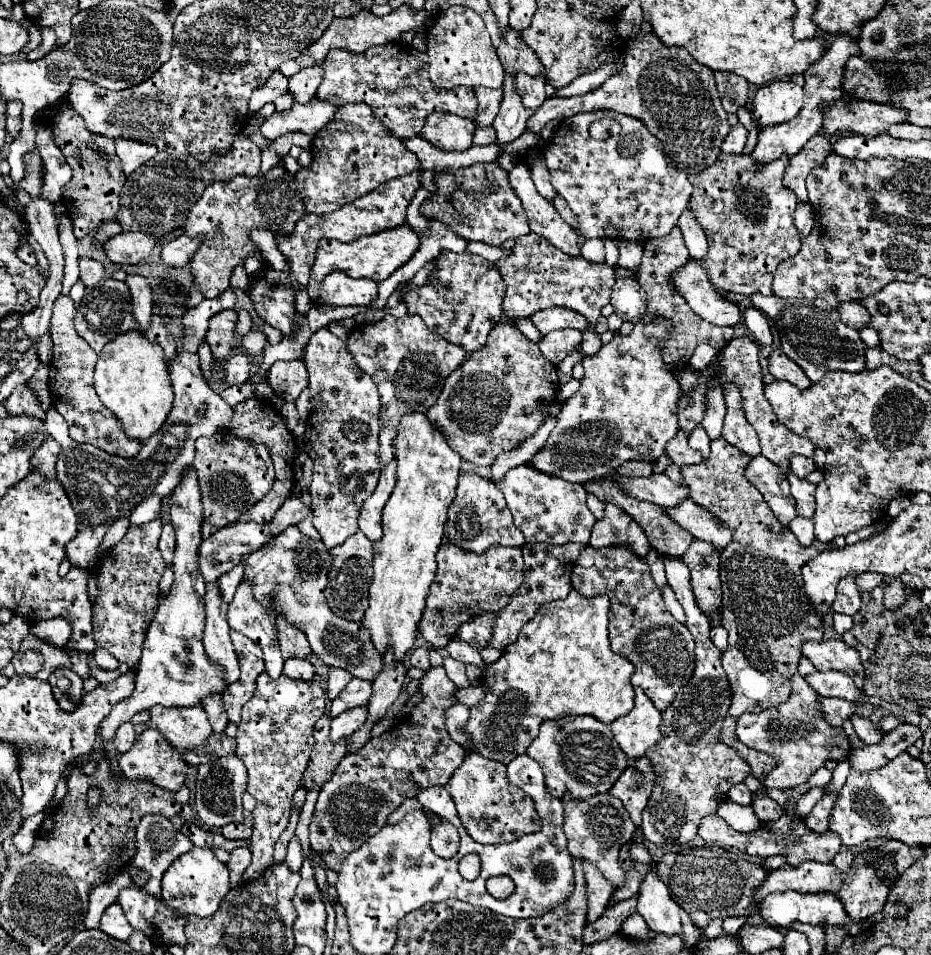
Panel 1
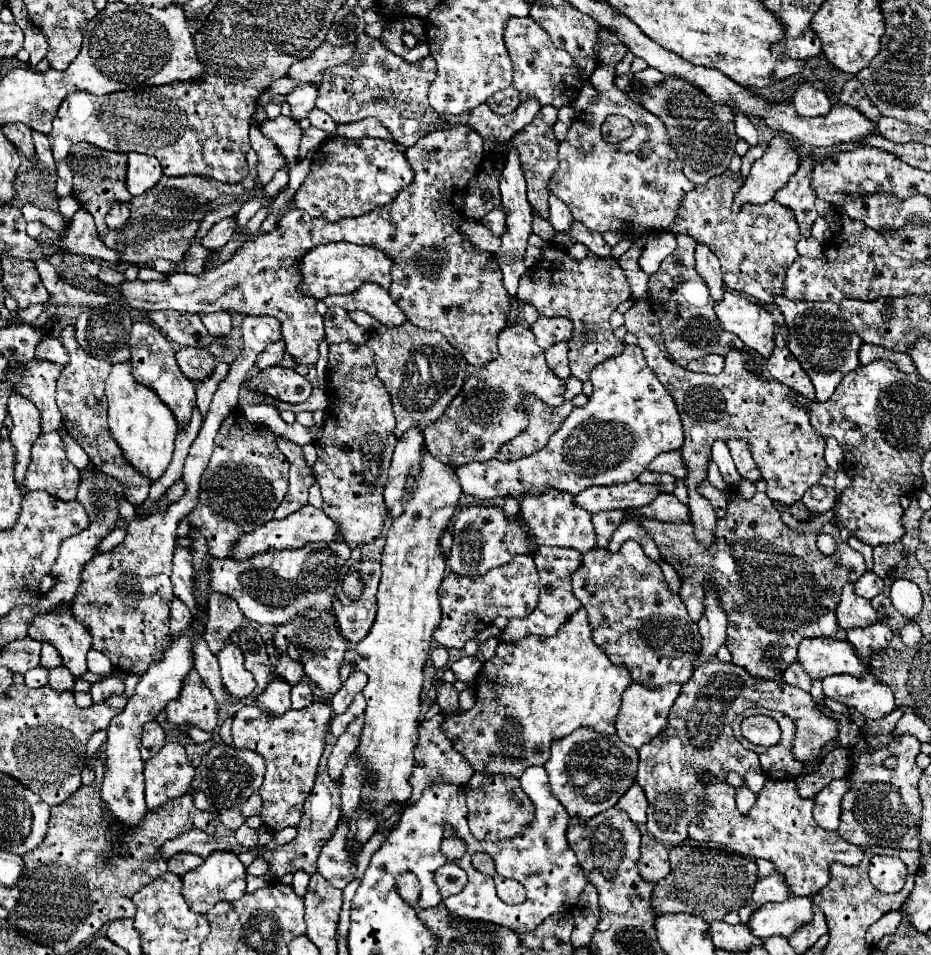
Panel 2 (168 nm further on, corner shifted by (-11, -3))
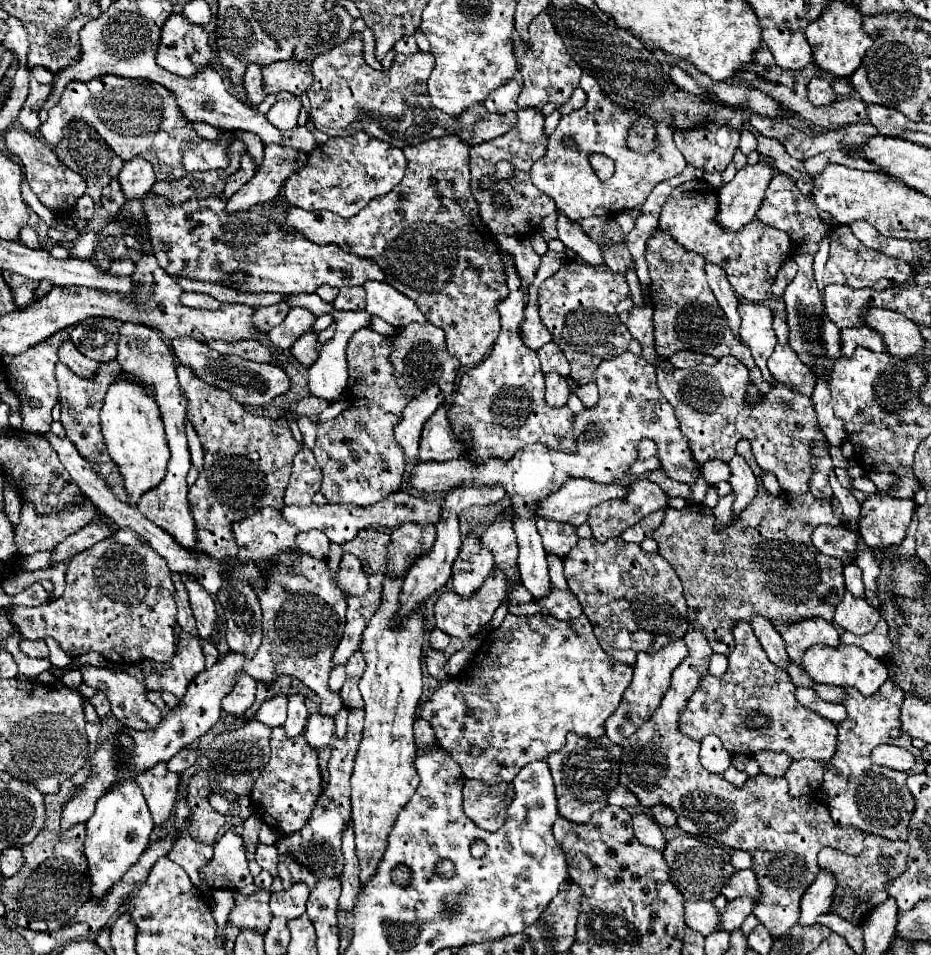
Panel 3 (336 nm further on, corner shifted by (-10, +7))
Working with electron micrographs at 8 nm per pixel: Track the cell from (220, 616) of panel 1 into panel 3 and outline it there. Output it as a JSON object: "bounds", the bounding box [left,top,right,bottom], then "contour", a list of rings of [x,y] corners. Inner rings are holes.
{"bounds":[223,676,255,718],"contour":[[[239,676],[239,684],[235,684],[233,692],[223,698],[223,710],[239,718],[253,702],[255,702],[255,680],[247,680],[247,676]]]}

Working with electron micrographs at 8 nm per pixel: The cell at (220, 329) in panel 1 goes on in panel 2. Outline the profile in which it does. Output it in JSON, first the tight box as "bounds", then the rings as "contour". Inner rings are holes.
{"bounds":[200,312,232,338],"contour":[[[216,312],[216,314],[202,314],[200,316],[204,326],[208,328],[208,332],[214,336],[214,338],[226,338],[230,332],[232,332],[232,318],[228,312]]]}

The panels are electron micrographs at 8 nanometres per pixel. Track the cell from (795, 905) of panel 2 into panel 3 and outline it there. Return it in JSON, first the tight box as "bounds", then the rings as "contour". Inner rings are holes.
{"bounds":[719,898,753,932],"contour":[[[739,898],[739,900],[731,900],[723,914],[719,916],[719,930],[723,932],[733,932],[735,928],[741,928],[743,920],[753,912],[753,902],[747,898]]]}

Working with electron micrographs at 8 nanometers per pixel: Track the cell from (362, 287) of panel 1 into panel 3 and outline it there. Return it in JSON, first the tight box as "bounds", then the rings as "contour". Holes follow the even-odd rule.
{"bounds":[363,282,427,328],"contour":[[[367,282],[363,288],[367,292],[367,308],[365,310],[369,314],[379,316],[385,322],[399,326],[399,328],[403,328],[411,322],[419,322],[419,324],[427,322],[423,312],[411,302],[411,298],[397,292],[391,284]]]}

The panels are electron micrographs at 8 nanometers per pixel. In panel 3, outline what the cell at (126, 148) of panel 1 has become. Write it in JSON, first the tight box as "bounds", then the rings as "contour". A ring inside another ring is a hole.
{"bounds":[119,160,155,200],"contour":[[[129,160],[123,164],[119,174],[119,184],[127,200],[141,200],[155,184],[155,174],[151,172],[151,164],[147,160]]]}

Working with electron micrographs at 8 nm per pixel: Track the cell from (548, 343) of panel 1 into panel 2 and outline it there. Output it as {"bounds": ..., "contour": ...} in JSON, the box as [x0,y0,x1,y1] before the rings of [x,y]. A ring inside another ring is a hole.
{"bounds":[546,342,570,380],"contour":[[[558,342],[554,346],[550,346],[546,350],[546,364],[550,366],[550,370],[566,380],[570,378],[570,362],[568,362],[568,342]]]}

